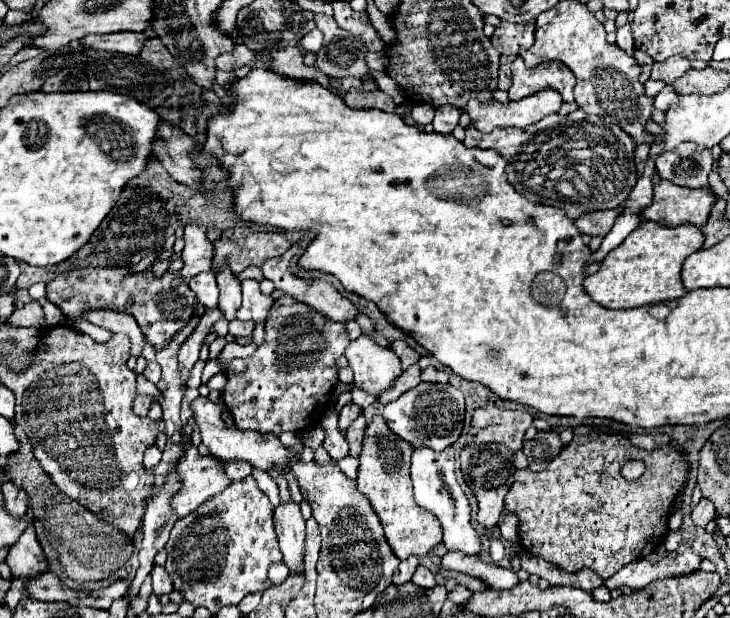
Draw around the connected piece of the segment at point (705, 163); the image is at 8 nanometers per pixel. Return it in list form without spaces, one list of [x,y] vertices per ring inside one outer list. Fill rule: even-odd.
[[[680,143],[656,159],[656,169],[662,179],[674,185],[710,189],[708,175],[712,173],[712,153],[698,143]]]

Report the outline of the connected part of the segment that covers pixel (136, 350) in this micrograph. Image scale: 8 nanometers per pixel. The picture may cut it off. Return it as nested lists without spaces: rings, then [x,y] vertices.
[[[88,311],[86,319],[94,325],[100,325],[112,333],[126,333],[132,341],[132,357],[140,357],[142,349],[144,349],[144,335],[136,323],[136,319],[132,319],[132,315],[128,313],[120,313],[120,311]]]

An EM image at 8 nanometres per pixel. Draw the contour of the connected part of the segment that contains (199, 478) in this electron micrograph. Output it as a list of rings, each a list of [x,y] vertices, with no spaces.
[[[194,445],[184,451],[178,463],[178,473],[182,477],[182,489],[172,497],[172,507],[180,517],[186,517],[198,505],[232,483],[232,479],[224,473],[224,463],[212,455],[202,457]]]

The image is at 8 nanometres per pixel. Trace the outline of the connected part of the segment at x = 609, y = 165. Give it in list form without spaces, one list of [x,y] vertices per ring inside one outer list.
[[[576,109],[570,115],[554,113],[526,129],[494,129],[492,133],[480,133],[474,127],[468,127],[464,145],[494,149],[500,155],[504,155],[504,159],[508,159],[508,181],[520,195],[526,195],[526,199],[540,205],[566,209],[570,219],[578,219],[580,215],[592,211],[620,207],[628,199],[628,191],[636,185],[638,179],[634,165],[636,143],[628,139],[628,135],[618,125],[606,125],[604,119],[590,117],[582,109]]]

